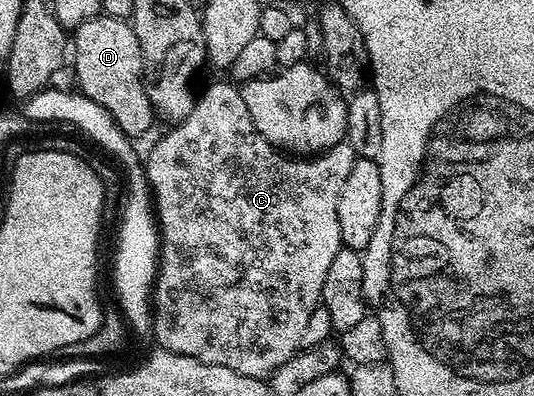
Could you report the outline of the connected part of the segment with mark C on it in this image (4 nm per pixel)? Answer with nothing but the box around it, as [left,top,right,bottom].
[144,82,356,380]

